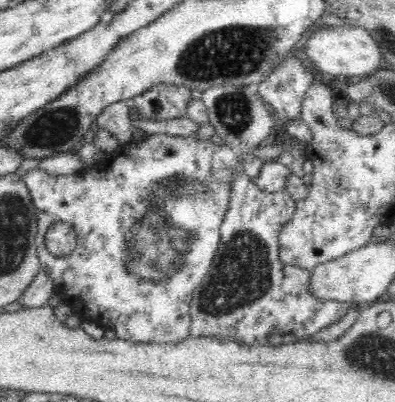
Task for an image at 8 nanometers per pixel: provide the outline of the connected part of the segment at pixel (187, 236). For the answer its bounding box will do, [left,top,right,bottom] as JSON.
[22,133,280,343]

